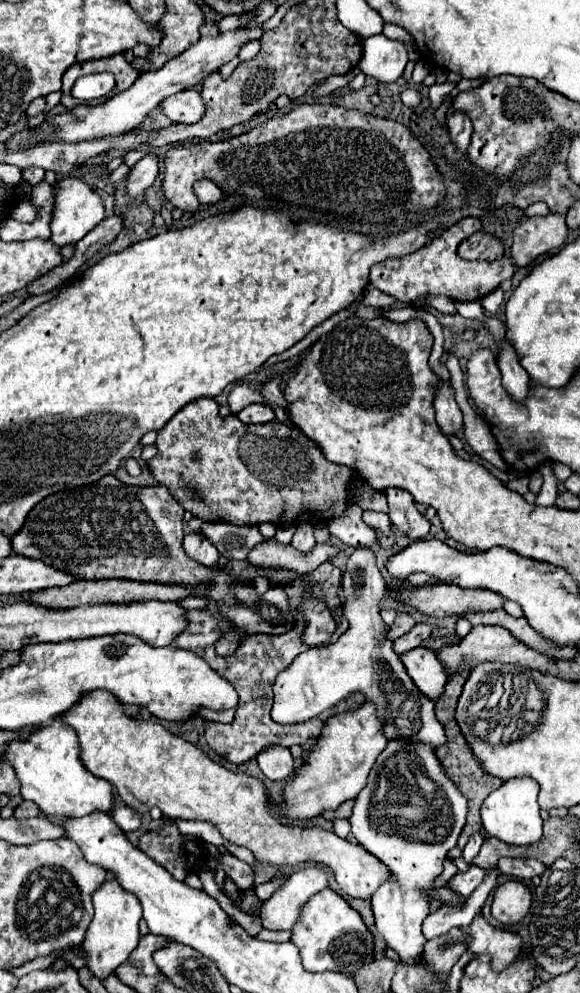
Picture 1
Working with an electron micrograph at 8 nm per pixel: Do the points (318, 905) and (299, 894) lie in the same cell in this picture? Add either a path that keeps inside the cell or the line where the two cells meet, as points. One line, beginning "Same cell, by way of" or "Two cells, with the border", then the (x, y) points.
Two cells, with the border (291, 931), (294, 925), (296, 925), (302, 912), (302, 907), (308, 902), (308, 899), (321, 893), (327, 887)

